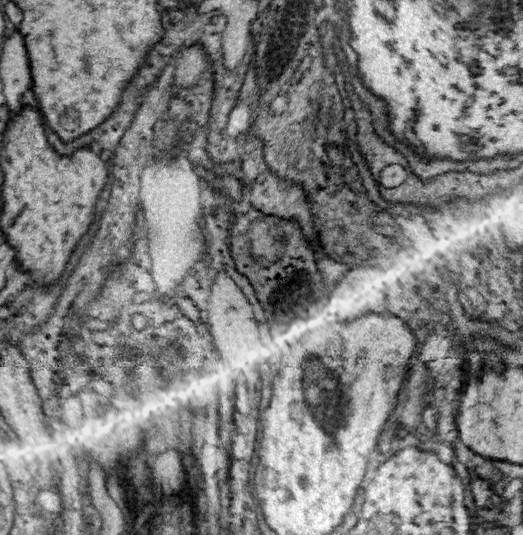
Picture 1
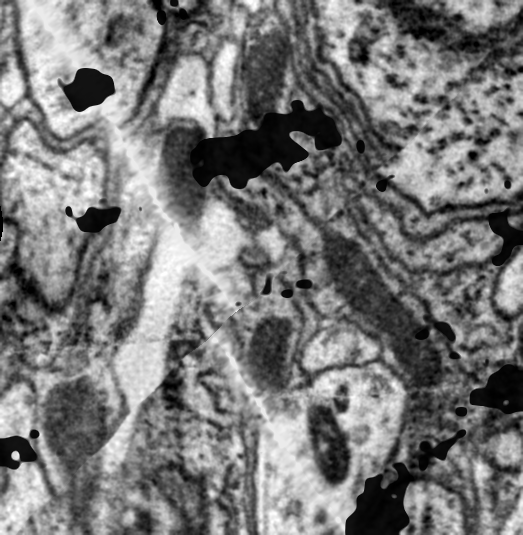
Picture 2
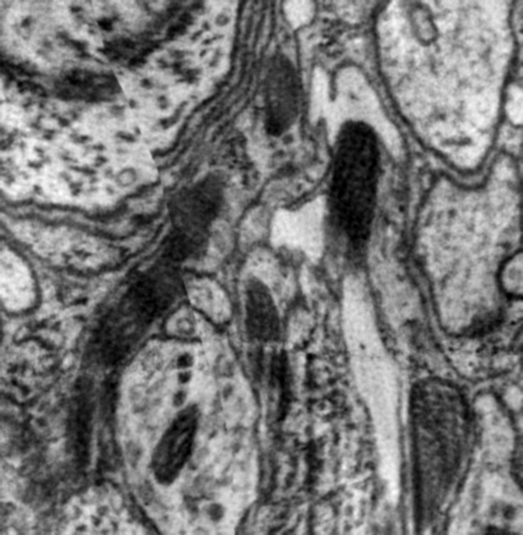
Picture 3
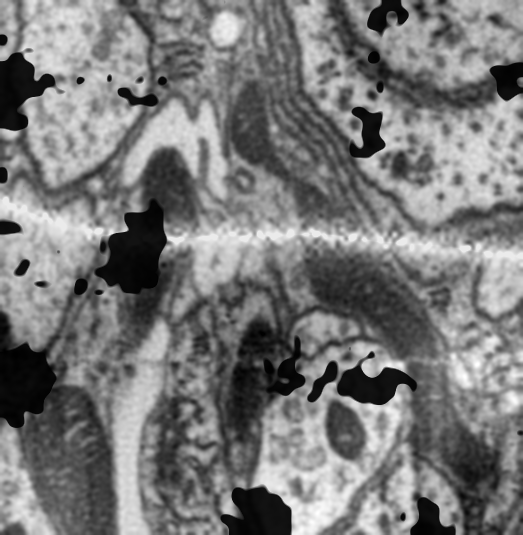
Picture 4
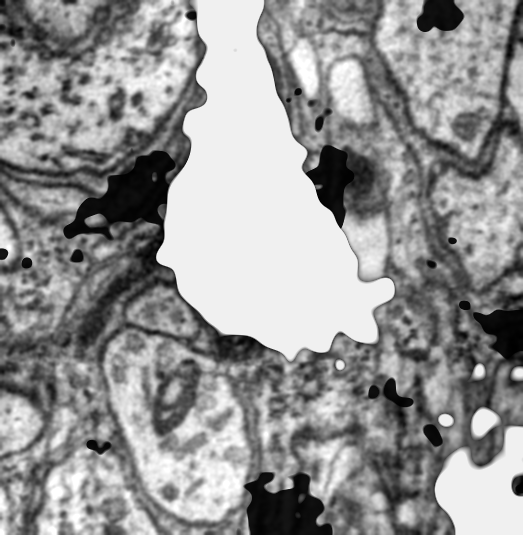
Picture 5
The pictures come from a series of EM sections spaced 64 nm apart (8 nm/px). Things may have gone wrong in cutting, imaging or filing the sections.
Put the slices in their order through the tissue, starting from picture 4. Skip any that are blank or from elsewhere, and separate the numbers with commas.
4, 3, 2, 5, 1

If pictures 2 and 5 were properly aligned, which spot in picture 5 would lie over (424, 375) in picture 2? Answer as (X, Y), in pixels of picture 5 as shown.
(87, 348)

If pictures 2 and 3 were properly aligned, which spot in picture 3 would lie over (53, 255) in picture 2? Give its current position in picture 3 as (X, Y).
(462, 280)

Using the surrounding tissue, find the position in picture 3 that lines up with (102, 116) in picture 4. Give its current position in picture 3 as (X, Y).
(425, 102)

